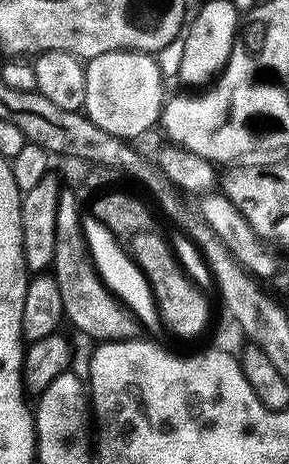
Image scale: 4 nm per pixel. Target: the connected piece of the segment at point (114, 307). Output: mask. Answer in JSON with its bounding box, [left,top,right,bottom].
[51,187,139,342]

